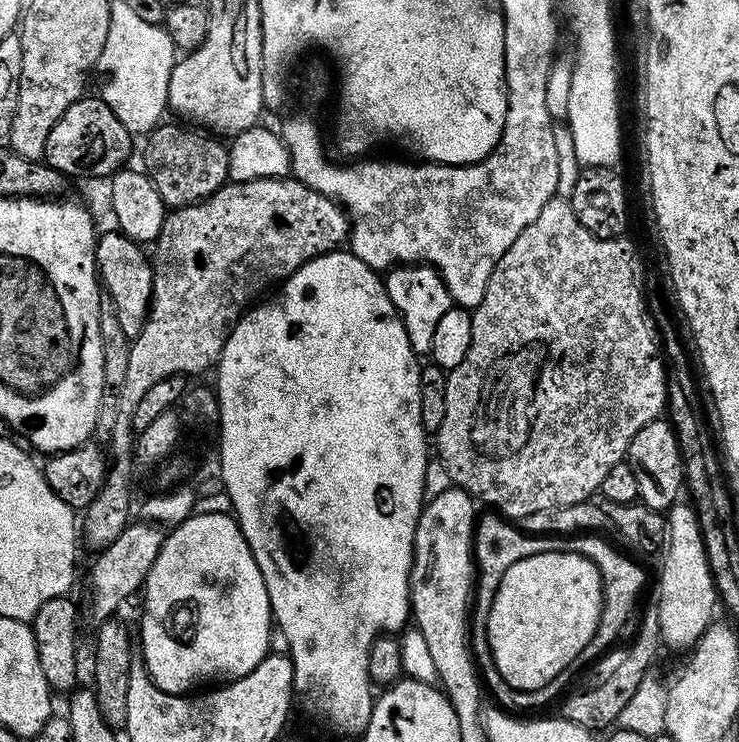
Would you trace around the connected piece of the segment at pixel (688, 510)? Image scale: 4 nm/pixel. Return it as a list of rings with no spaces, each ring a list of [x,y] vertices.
[[[673,503],[666,512],[666,551],[660,568],[660,638],[672,648],[691,649],[708,625],[713,623],[712,611],[718,608],[716,588],[704,553],[700,520],[691,503]]]

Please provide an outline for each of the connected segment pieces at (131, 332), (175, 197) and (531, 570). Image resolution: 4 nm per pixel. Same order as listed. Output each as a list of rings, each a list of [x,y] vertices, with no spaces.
[[[111,230],[96,242],[96,270],[98,279],[112,301],[112,311],[122,326],[122,334],[134,337],[142,330],[152,302],[152,265],[145,249],[119,230]]]
[[[161,122],[147,133],[144,144],[143,171],[150,178],[154,190],[169,208],[185,208],[205,200],[228,180],[228,150],[215,135],[193,130],[183,123]]]
[[[547,552],[546,554],[534,554],[530,558],[522,558],[518,562],[514,562],[514,566],[510,566],[510,570],[506,570],[506,574],[498,586],[498,594],[488,605],[488,649],[492,651],[492,657],[498,666],[498,674],[502,674],[502,678],[506,678],[508,685],[518,692],[533,692],[539,688],[545,688],[547,684],[555,680],[558,674],[568,672],[572,668],[574,658],[578,658],[578,654],[582,654],[582,650],[588,645],[590,638],[594,638],[603,609],[604,583],[598,574],[598,566],[594,566],[594,562],[590,562],[590,558],[569,552]]]

